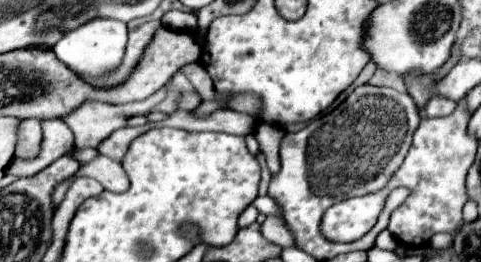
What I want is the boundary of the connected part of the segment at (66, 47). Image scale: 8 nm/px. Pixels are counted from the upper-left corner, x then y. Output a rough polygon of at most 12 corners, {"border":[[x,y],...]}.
{"border":[[97,17],[53,51],[75,73],[101,77],[121,63],[127,25]]}

